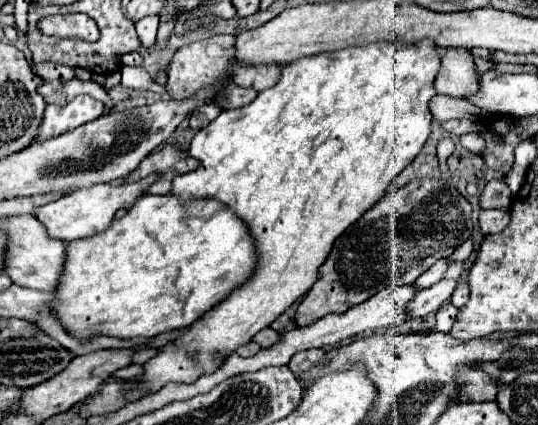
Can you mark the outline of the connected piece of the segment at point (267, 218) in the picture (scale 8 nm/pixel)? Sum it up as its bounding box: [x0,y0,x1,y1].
[141,39,441,391]

